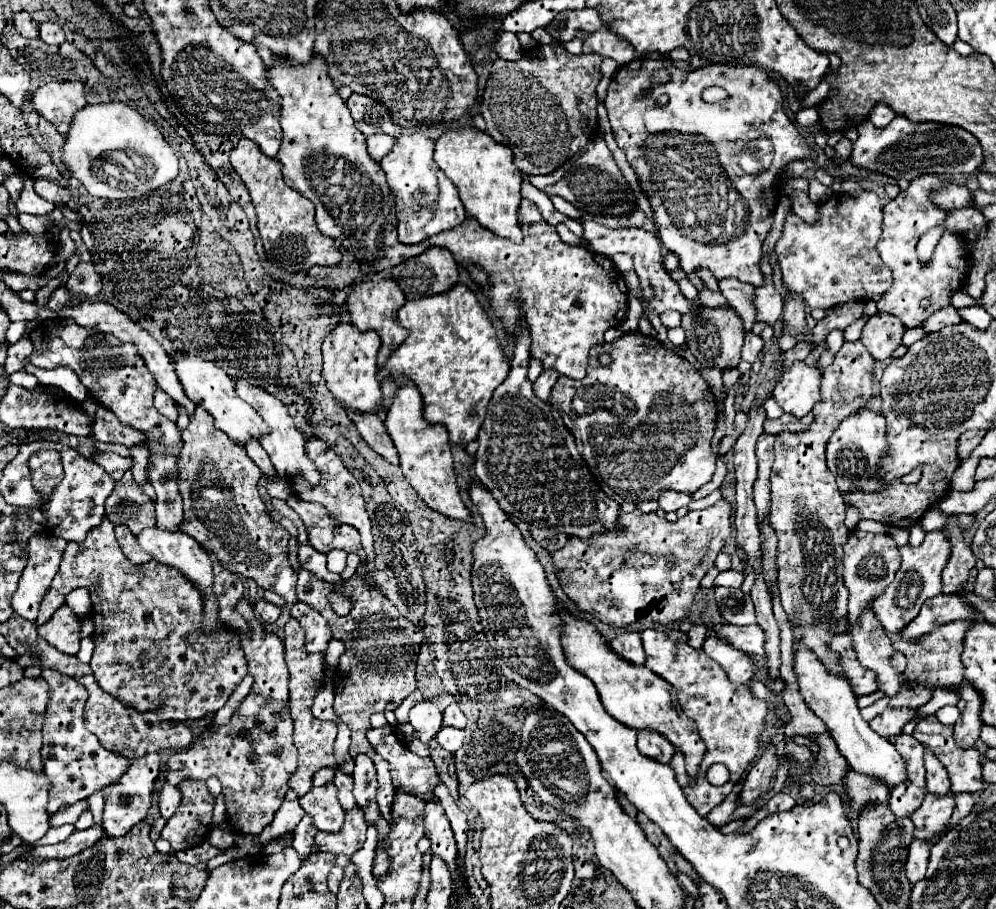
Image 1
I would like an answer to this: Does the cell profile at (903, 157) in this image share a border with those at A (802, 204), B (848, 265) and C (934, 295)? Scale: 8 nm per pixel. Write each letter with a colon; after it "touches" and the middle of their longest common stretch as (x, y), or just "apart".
A: apart
B: apart
C: touches (925, 175)

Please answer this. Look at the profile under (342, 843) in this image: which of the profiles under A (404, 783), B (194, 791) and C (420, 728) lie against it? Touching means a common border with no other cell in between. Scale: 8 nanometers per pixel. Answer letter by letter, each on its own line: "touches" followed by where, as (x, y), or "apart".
A: apart
B: apart
C: apart

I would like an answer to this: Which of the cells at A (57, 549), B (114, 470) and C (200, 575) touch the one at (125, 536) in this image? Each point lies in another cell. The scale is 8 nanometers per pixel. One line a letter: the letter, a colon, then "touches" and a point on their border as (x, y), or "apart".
A: apart
B: apart
C: touches (142, 548)

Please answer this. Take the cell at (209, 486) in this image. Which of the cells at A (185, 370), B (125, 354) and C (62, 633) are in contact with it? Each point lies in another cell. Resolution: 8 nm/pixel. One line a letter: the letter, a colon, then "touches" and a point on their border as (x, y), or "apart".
A: touches (218, 428)
B: touches (180, 442)
C: apart

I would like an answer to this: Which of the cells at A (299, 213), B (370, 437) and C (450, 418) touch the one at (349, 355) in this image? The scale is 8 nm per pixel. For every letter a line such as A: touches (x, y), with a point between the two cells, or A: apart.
A: apart
B: touches (362, 411)
C: touches (380, 389)

